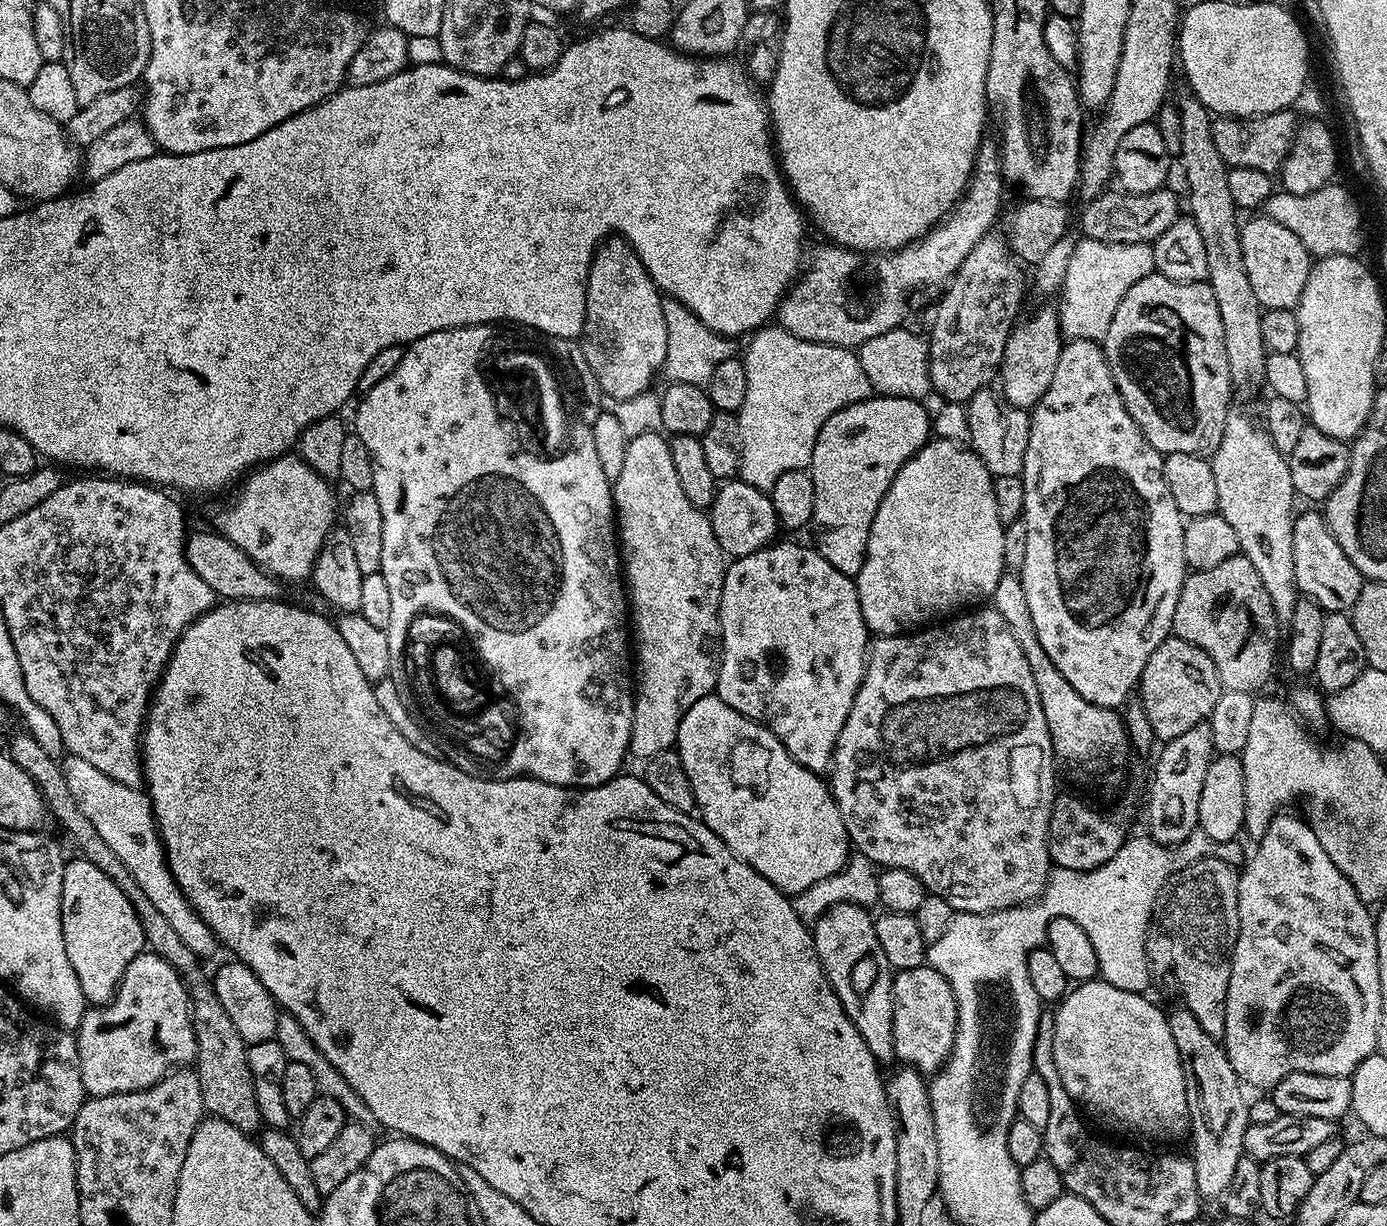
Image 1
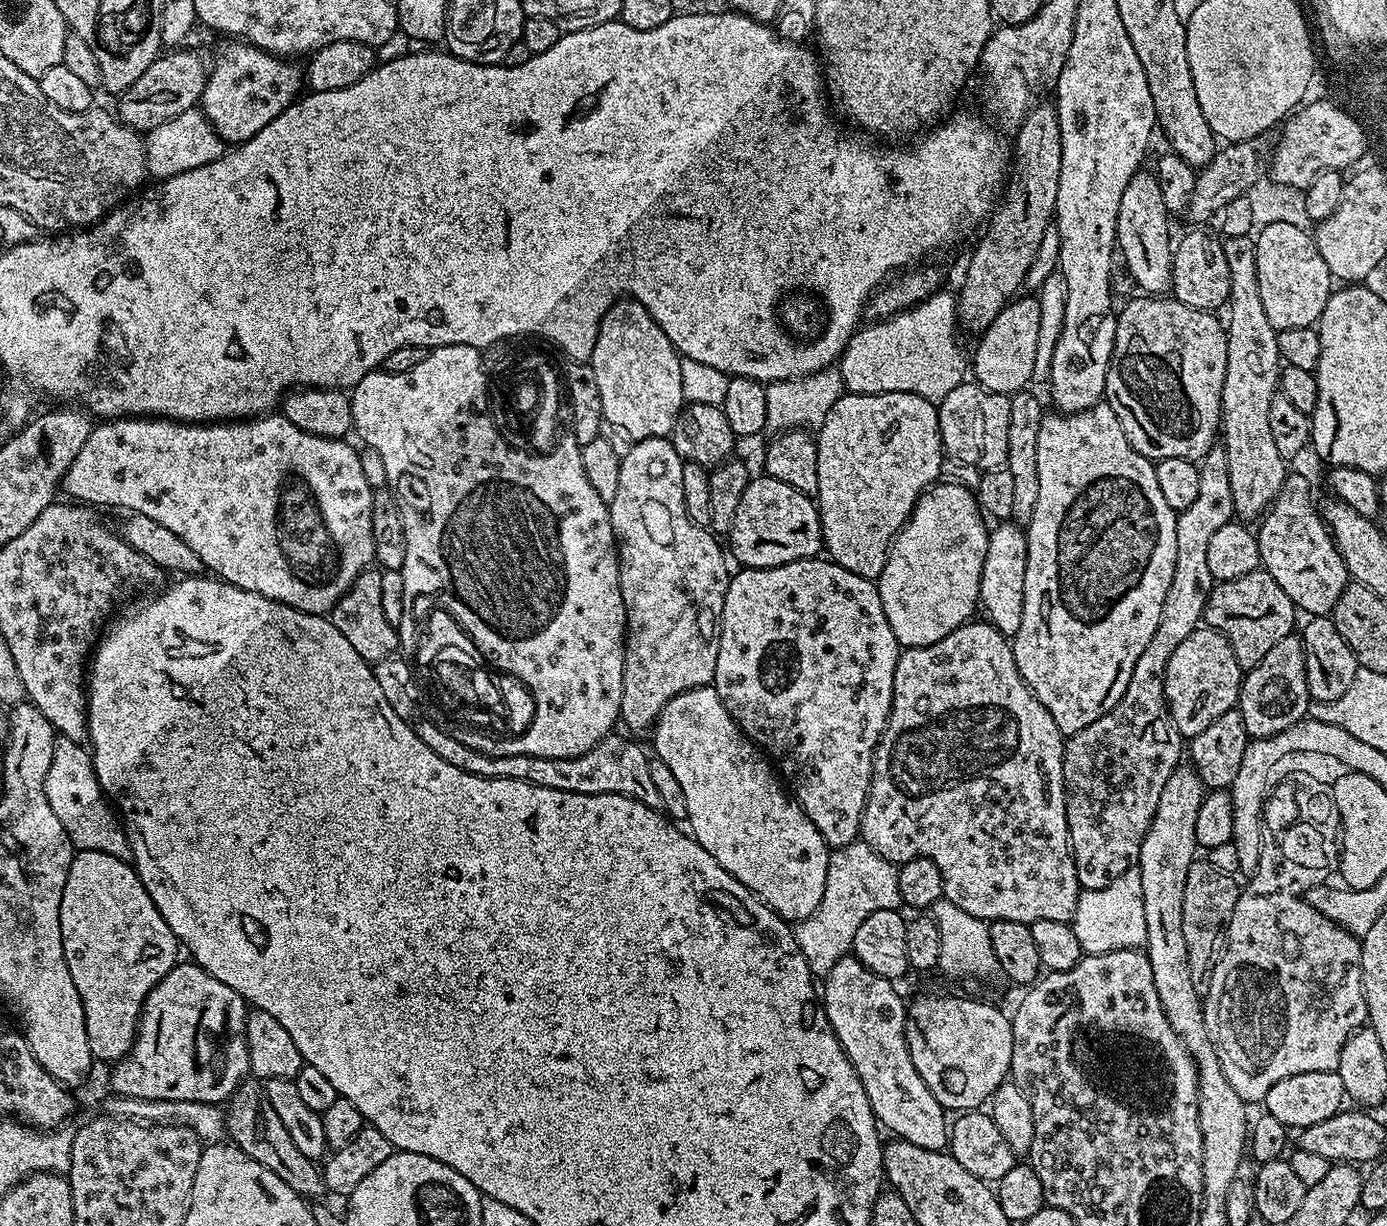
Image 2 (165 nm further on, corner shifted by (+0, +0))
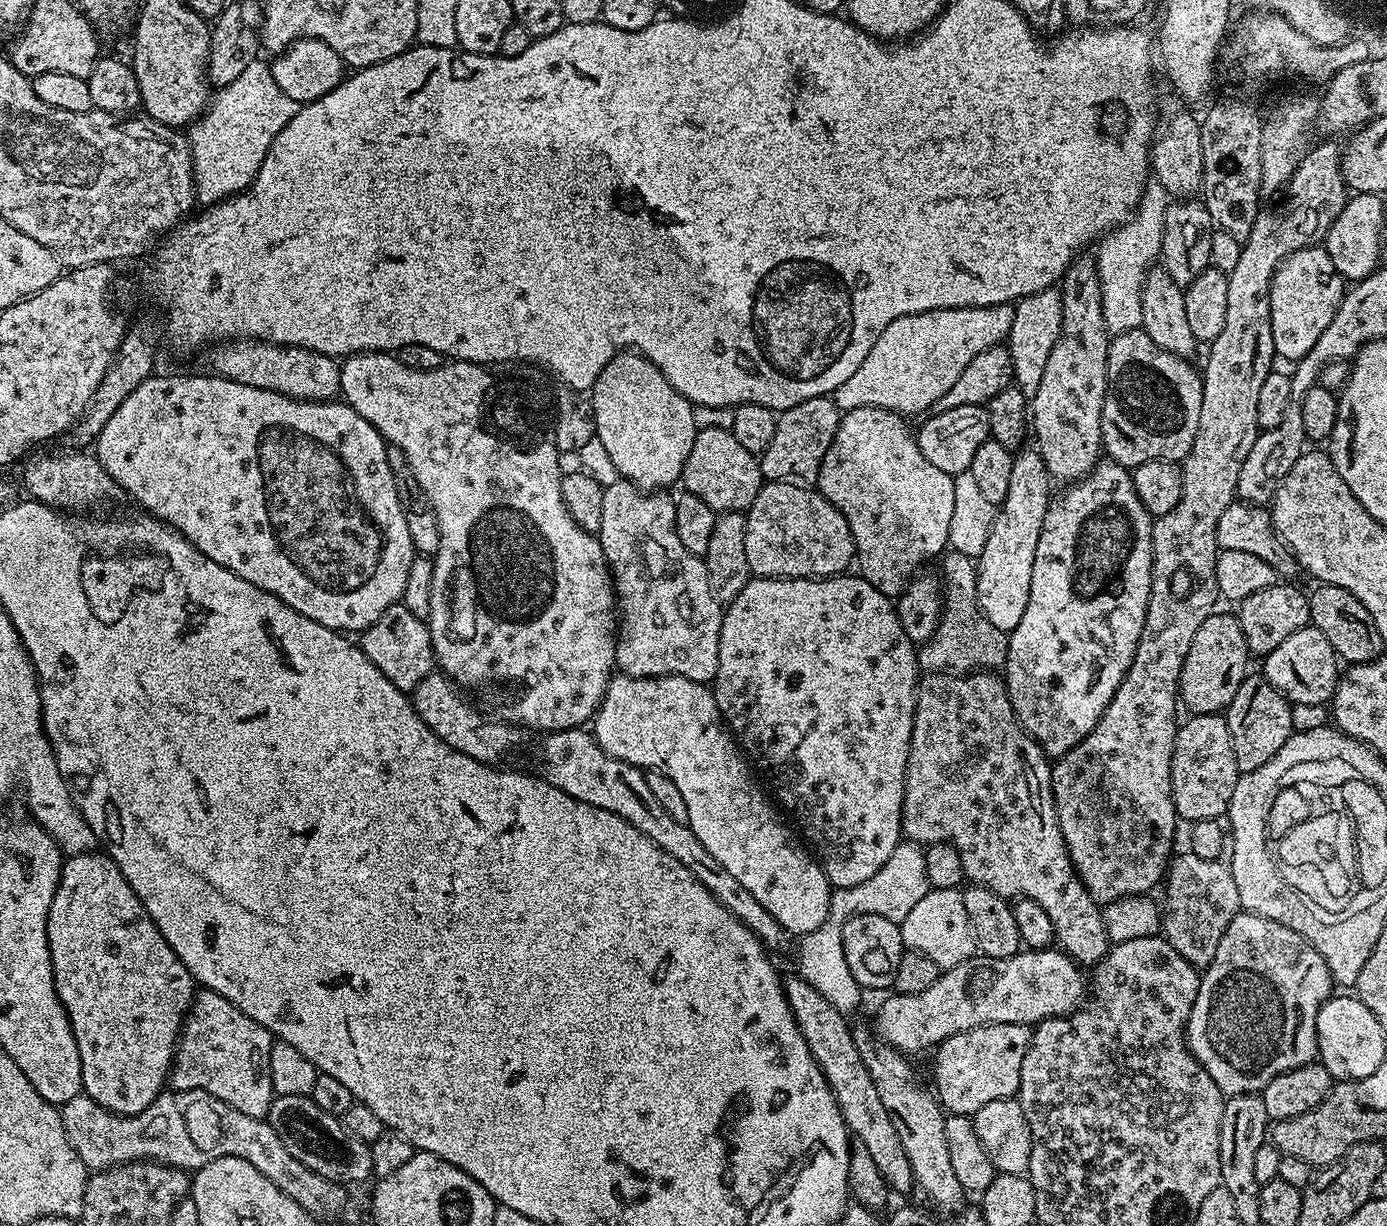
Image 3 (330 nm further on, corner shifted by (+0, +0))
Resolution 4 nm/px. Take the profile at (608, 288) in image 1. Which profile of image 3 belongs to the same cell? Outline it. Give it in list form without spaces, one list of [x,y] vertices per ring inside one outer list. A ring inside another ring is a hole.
[[[632,350],[619,352],[594,382],[590,390],[592,413],[596,423],[595,439],[600,440],[610,463],[616,467],[617,477],[629,480],[641,490],[664,490],[667,484],[677,483],[684,469],[686,458],[690,458],[690,446],[698,431],[692,409],[694,405],[685,396],[678,394],[674,386],[644,356]]]

